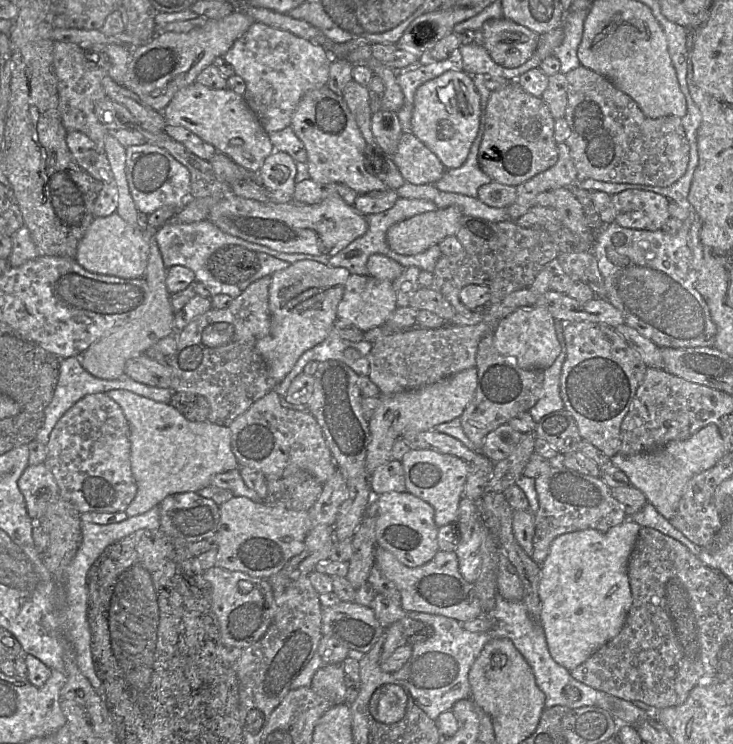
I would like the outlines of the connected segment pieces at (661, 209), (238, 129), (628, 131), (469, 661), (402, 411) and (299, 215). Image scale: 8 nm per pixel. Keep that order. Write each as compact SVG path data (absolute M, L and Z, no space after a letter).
M629 189L611 195L615 221L622 227L656 231L670 218L667 197L651 191Z
M194 82L179 89L161 113L166 123L190 130L253 174L258 173L265 159L275 151L268 133L243 96L227 88L211 89Z
M580 65L565 74L567 106L564 119L569 127L565 144L576 167L578 180L594 179L611 183L645 184L667 187L682 177L689 162L689 143L681 118L649 118L637 103L617 89L606 77Z
M407 612L407 617L431 626L433 635L412 646L412 655L393 677L402 682L417 706L433 721L462 699L471 698L469 671L487 642L493 638L486 632L469 632L453 618L423 612Z
M471 367L438 382L391 395L380 395L381 404L368 420L371 441L366 456L366 470L372 474L378 467L392 458L392 447L398 438L407 432L434 430L441 423L460 418L472 400L477 388L477 369Z
M228 193L211 208L207 219L227 234L267 246L275 251L330 257L336 255L355 239L363 236L368 229L365 216L359 213L353 205L347 204L338 194L331 195L317 204L301 204L296 202L265 203Z

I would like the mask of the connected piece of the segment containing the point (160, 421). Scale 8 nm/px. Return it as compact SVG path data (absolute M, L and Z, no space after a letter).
M109 390L105 393L121 408L130 430L130 467L136 483L136 495L125 510L128 517L149 511L169 495L197 492L209 486L212 476L239 468L238 461L231 450L229 427L186 419L173 406L156 402L128 390Z

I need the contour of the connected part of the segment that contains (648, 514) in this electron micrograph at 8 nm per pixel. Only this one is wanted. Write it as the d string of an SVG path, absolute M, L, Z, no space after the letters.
M647 502L643 508L635 514L631 516L626 515L626 519L638 523L641 527L651 527L659 530L663 534L678 540L697 557L700 554L701 547L691 542L678 529L673 527L672 524L649 502Z

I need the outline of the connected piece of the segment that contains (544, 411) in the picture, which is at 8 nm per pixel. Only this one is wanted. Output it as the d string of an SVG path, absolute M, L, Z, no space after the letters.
M555 320L554 328L561 346L561 352L555 362L544 370L543 392L537 403L528 411L535 423L544 416L564 409L560 396L560 378L562 366L566 358L566 343L563 335L564 325L560 320Z

